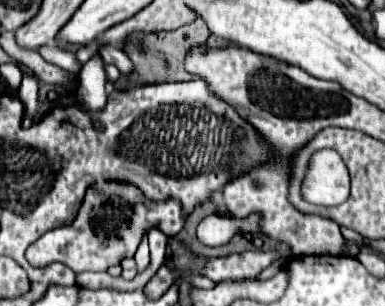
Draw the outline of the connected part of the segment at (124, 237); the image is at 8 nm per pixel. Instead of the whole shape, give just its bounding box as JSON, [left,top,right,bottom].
[26,182,184,274]

